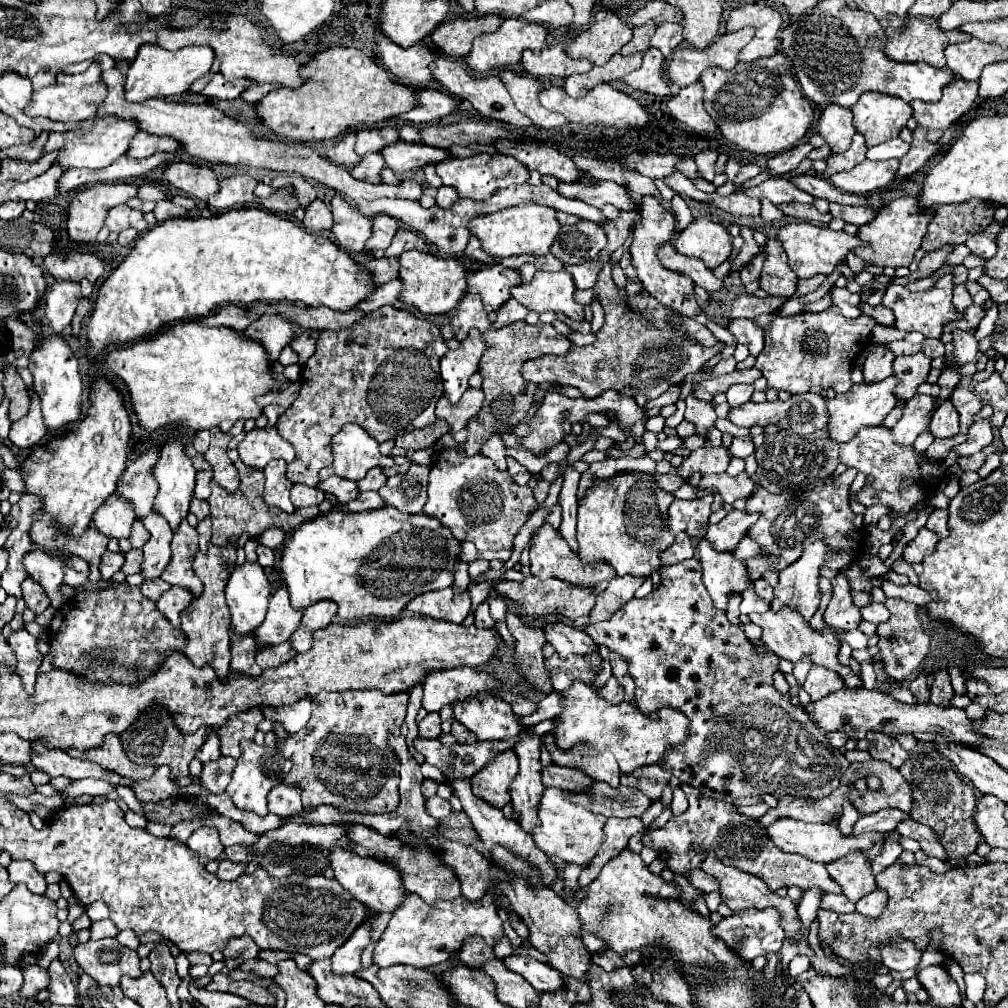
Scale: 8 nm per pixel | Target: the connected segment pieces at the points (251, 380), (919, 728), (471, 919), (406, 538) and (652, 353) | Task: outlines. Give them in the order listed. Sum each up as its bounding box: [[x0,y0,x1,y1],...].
[[104,320,274,432],[802,688,982,748],[372,894,504,968],[278,506,460,620],[522,264,726,400]]

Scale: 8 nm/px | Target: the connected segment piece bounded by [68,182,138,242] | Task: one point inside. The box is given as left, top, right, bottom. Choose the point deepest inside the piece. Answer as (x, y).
(87, 212)

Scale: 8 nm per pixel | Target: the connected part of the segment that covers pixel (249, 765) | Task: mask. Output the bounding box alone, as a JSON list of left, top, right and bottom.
[226,740,284,816]

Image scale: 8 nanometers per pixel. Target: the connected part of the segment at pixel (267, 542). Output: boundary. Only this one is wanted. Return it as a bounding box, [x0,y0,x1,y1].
[258,526,286,550]

